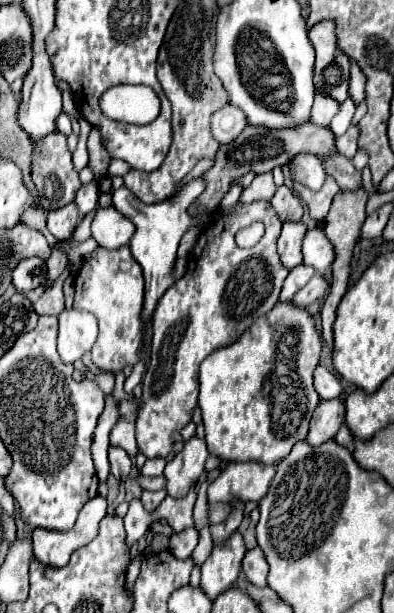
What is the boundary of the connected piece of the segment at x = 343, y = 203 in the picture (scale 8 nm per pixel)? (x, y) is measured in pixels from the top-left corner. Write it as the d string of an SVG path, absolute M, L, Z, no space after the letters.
M359 188L355 192L345 192L345 190L339 190L333 198L333 204L331 204L331 210L329 214L325 216L325 224L323 224L323 230L327 234L327 238L331 240L331 244L335 246L335 262L333 262L333 286L331 286L331 294L327 296L327 302L323 306L323 312L321 312L321 318L323 318L323 336L327 340L327 344L331 346L333 344L333 322L335 322L335 310L343 298L343 294L347 292L347 280L349 280L349 262L351 262L351 254L353 254L353 246L361 234L361 226L363 226L363 220L365 220L365 204L367 204L367 198L369 198L369 192L365 188Z

